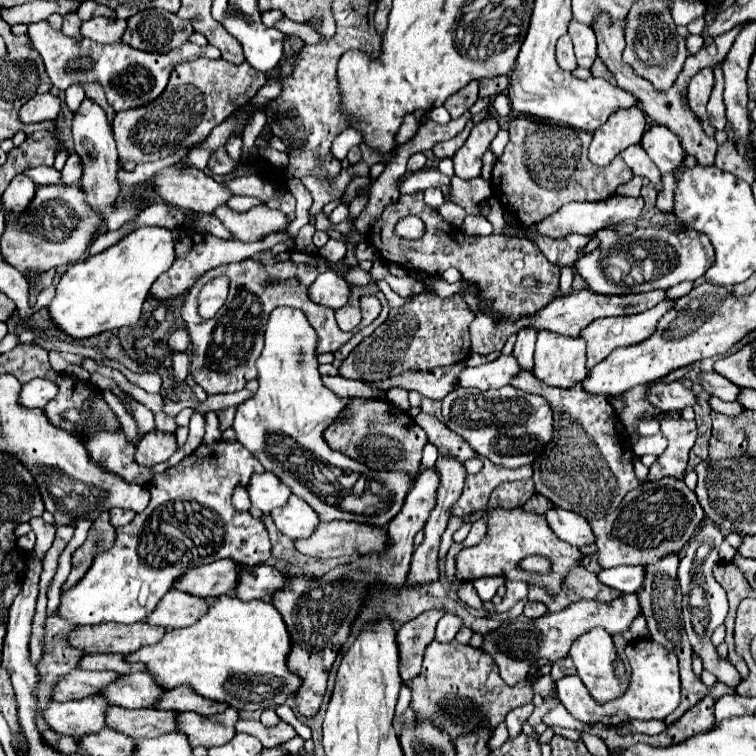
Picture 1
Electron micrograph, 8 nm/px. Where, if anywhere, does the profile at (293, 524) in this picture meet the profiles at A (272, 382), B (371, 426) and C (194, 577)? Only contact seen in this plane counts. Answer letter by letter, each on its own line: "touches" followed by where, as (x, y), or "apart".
A: touches (309, 505)
B: apart
C: apart

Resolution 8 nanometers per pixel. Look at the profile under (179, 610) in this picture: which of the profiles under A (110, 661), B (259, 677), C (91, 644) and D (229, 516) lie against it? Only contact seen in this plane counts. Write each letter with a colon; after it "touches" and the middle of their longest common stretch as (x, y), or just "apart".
A: apart
B: touches (194, 621)
C: touches (155, 625)
D: touches (157, 604)

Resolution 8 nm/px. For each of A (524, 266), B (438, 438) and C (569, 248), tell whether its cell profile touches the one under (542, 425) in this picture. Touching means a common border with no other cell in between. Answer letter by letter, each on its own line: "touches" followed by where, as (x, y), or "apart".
A: apart
B: touches (461, 437)
C: apart

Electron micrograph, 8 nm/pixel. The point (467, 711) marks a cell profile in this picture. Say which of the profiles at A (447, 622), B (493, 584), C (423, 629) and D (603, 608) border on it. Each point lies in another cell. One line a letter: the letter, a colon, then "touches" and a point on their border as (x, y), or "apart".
A: touches (442, 641)
B: apart
C: touches (422, 662)
D: touches (499, 672)

